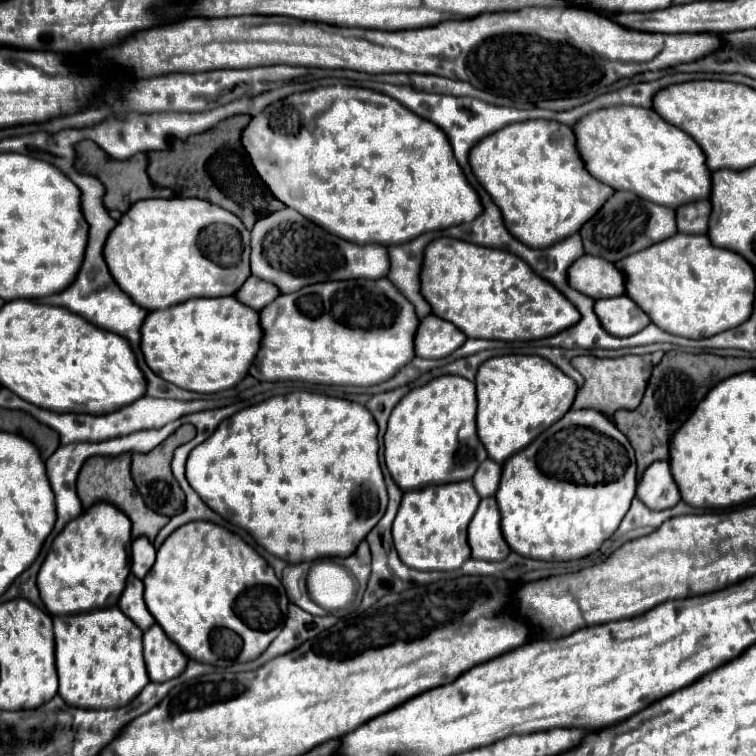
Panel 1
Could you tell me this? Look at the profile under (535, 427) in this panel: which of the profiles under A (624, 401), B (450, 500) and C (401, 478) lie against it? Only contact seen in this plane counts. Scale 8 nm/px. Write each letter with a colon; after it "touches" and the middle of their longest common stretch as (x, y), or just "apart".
A: touches (574, 398)
B: apart
C: touches (475, 422)

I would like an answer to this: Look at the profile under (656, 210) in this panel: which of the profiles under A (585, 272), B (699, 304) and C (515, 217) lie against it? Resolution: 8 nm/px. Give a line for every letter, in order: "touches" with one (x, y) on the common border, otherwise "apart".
A: touches (599, 256)
B: touches (645, 248)
C: touches (596, 211)

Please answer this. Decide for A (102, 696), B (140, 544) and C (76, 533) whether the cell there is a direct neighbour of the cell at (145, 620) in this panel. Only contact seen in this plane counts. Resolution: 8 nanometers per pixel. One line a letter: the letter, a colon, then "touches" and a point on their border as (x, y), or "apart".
A: touches (130, 619)
B: touches (136, 576)
C: touches (124, 586)

